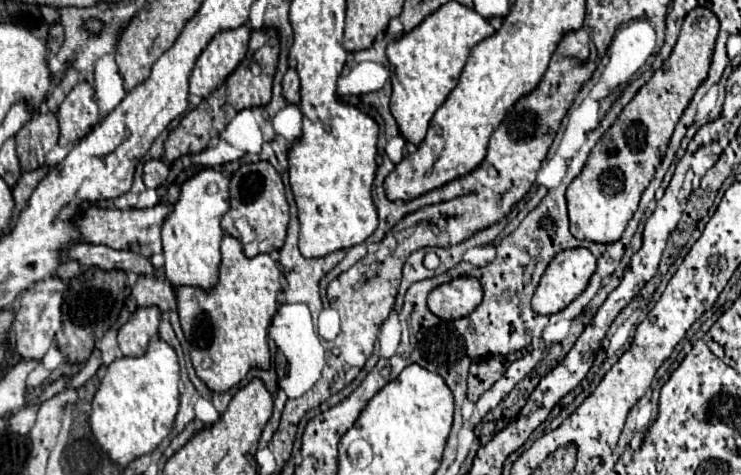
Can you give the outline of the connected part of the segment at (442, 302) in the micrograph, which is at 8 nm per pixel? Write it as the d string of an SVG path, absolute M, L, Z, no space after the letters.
M457 278L435 288L429 298L429 310L441 320L459 320L469 316L483 300L483 288L475 278Z

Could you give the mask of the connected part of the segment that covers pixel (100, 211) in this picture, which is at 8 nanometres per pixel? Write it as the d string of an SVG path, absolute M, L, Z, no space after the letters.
M157 204L147 210L111 210L111 208L97 208L97 206L87 206L77 224L79 230L83 232L83 242L87 244L105 244L115 250L131 250L135 254L141 254L145 258L151 258L153 254L161 252L161 226L163 220L173 212L173 204Z

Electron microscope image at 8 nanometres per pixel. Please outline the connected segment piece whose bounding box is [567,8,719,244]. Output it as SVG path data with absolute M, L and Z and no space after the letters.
M693 8L691 14L685 16L671 56L623 108L599 144L595 144L583 172L567 188L571 234L577 240L613 244L623 236L629 218L639 206L643 190L649 186L661 158L667 152L677 122L681 120L699 84L705 82L709 74L717 34L719 18L707 8Z

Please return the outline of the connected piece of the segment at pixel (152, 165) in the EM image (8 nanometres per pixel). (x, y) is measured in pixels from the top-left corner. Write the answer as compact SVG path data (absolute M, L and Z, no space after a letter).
M149 160L145 162L143 166L143 182L147 188L151 190L157 190L165 180L167 180L167 174L169 174L169 166L163 162L163 160Z

